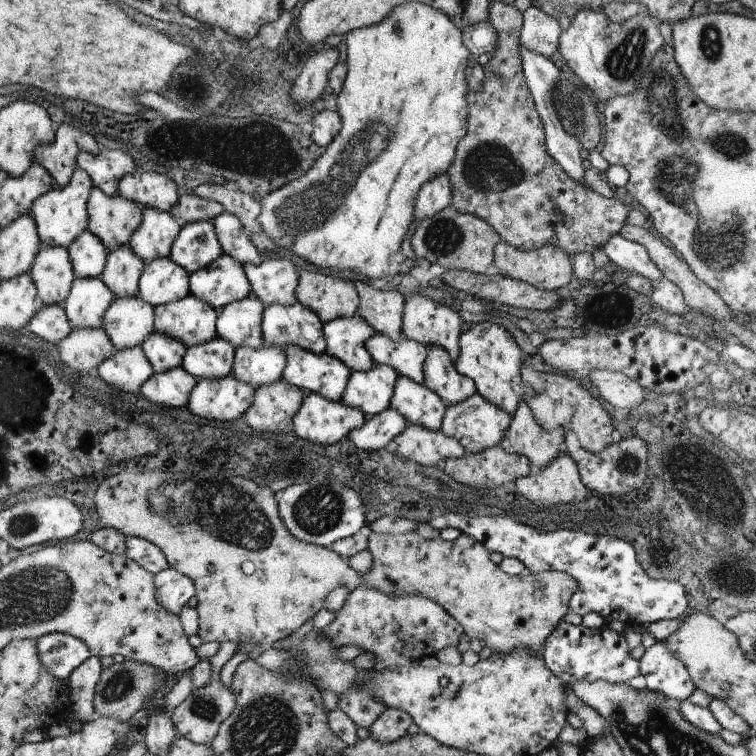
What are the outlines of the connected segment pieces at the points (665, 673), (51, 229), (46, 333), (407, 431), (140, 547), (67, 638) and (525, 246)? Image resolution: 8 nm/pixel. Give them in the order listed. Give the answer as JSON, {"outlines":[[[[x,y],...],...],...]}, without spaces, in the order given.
{"outlines":[[[[665,640],[645,650],[639,660],[639,674],[644,676],[646,688],[670,700],[686,700],[695,689],[686,667],[667,649]]],[[[77,167],[68,187],[56,187],[38,197],[32,205],[30,215],[37,223],[42,245],[68,249],[86,230],[88,230],[88,202],[93,190],[92,177]]],[[[43,305],[28,326],[36,336],[56,345],[73,332],[68,313],[60,305]]],[[[408,424],[394,438],[396,454],[407,461],[422,466],[434,466],[447,459],[461,459],[465,456],[465,448],[456,440],[446,436],[441,430],[431,431],[427,428]]],[[[130,535],[125,540],[125,545],[126,556],[141,564],[142,568],[149,569],[154,575],[158,575],[169,567],[165,553],[152,541]]],[[[51,632],[36,641],[41,666],[56,679],[57,684],[66,681],[91,655],[84,641],[66,633]]],[[[497,1],[490,2],[489,10],[489,21],[497,30],[497,47],[492,53],[490,60],[488,60],[483,67],[485,70],[485,79],[483,80],[482,88],[476,89],[475,91],[469,90],[466,95],[466,100],[469,106],[466,136],[463,136],[462,140],[458,143],[457,149],[455,150],[455,159],[447,170],[449,183],[451,184],[451,204],[461,213],[474,215],[485,220],[492,228],[494,228],[502,241],[518,250],[533,251],[546,245],[554,245],[555,247],[560,247],[564,252],[567,252],[567,255],[570,258],[573,258],[573,256],[576,256],[578,253],[592,254],[597,249],[603,248],[603,246],[610,240],[610,237],[619,234],[620,229],[626,224],[626,215],[628,214],[630,207],[617,199],[614,199],[613,196],[602,196],[599,192],[592,190],[590,187],[585,187],[577,180],[569,178],[568,173],[560,166],[560,164],[558,164],[558,161],[554,161],[550,156],[545,145],[545,128],[543,127],[543,122],[536,110],[533,96],[529,91],[526,79],[523,75],[521,48],[519,47],[519,37],[521,36],[521,27],[523,26],[523,13],[516,10],[516,7],[514,7],[513,4],[505,5]]]]}

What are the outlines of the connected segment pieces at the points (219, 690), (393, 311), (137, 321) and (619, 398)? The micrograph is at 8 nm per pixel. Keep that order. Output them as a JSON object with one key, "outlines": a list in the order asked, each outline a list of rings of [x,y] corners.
{"outlines":[[[[221,642],[218,652],[212,658],[206,658],[214,668],[212,669],[211,682],[204,688],[192,690],[192,693],[180,706],[178,706],[172,713],[171,720],[177,729],[177,736],[184,737],[190,742],[199,745],[210,745],[214,737],[218,734],[218,729],[223,720],[233,711],[235,703],[234,693],[231,689],[226,688],[219,677],[221,668],[228,662],[233,654],[237,651],[238,642]]],[[[361,281],[354,284],[359,296],[358,314],[376,333],[399,341],[403,334],[403,294],[398,291],[376,290]]],[[[138,295],[116,298],[103,326],[117,351],[141,347],[156,332],[156,309]]],[[[594,369],[588,375],[598,394],[606,402],[610,402],[617,410],[634,408],[643,399],[644,393],[640,384],[624,373],[610,372],[604,369]]]]}

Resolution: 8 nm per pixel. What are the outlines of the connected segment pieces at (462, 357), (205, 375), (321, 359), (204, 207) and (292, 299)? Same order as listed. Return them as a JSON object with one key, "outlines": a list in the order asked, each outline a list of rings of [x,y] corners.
{"outlines":[[[[487,321],[475,324],[465,334],[461,334],[460,354],[455,360],[456,370],[475,382],[477,393],[483,399],[489,400],[496,407],[514,416],[519,403],[524,400],[524,386],[522,386],[521,368],[523,354],[519,344],[513,336],[496,322]]],[[[218,336],[209,343],[186,348],[183,368],[196,380],[223,379],[232,374],[236,346]]],[[[294,345],[286,347],[285,353],[284,381],[305,394],[316,393],[326,400],[341,402],[351,375],[351,370],[341,360],[326,353],[317,355]]],[[[183,192],[176,207],[170,212],[182,225],[196,221],[213,221],[225,208],[216,201],[209,201],[192,193]]],[[[264,256],[262,264],[243,266],[252,295],[258,297],[266,307],[282,305],[291,307],[297,302],[296,287],[299,274],[290,260],[272,259]]]]}

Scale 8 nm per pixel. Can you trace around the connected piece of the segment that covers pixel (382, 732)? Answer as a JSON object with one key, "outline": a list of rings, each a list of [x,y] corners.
{"outline":[[[387,708],[372,726],[369,726],[370,738],[381,743],[393,743],[408,734],[412,725],[412,717],[407,712]]]}

